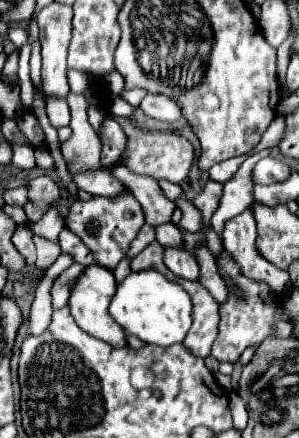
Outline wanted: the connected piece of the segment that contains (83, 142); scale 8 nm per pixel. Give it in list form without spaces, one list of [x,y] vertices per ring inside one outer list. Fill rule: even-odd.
[[[69,94],[67,98],[71,108],[71,138],[61,144],[61,154],[71,172],[95,172],[101,170],[99,154],[101,142],[97,142],[97,134],[87,120],[87,108],[91,106],[83,94]]]

